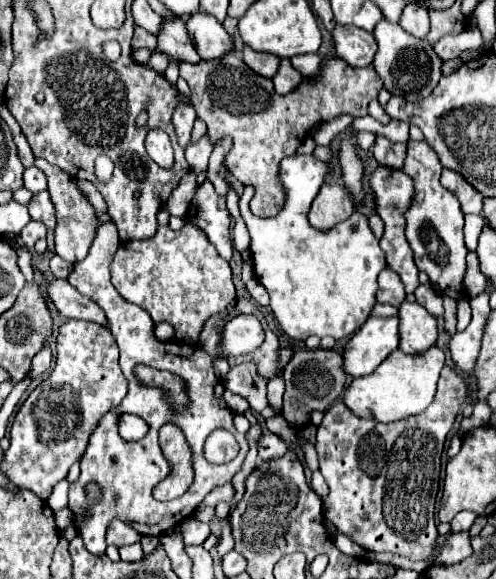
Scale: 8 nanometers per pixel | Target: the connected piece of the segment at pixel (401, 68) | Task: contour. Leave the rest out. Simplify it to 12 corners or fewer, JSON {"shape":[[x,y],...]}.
{"shape":[[385,18],[373,68],[411,102],[441,78],[433,46]]}

